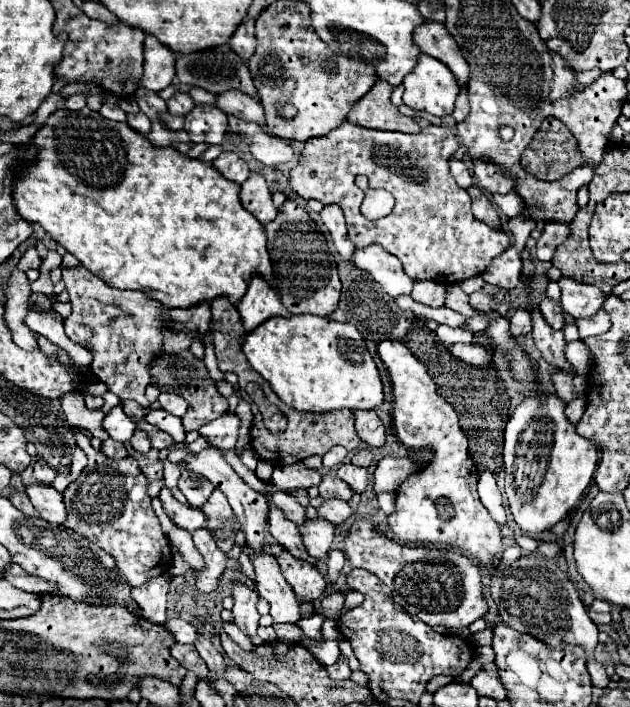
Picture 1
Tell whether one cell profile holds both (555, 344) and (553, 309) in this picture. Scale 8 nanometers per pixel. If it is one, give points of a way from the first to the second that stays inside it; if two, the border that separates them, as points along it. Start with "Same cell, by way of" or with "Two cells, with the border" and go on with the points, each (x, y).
Two cells, with the border (538, 305), (541, 315), (545, 318), (545, 321), (553, 329), (563, 330)

